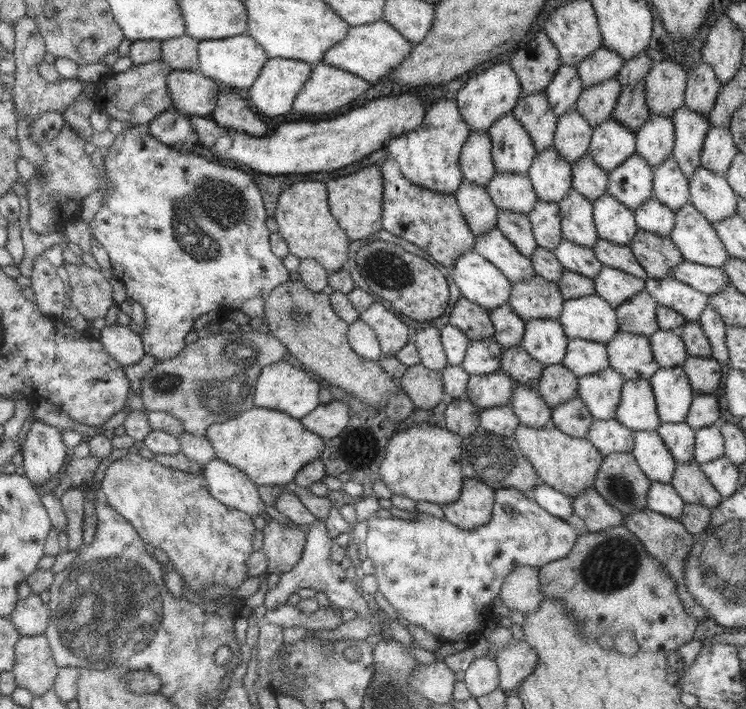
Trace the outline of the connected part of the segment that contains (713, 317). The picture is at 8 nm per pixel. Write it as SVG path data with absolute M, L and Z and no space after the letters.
M708 304L698 322L702 325L706 337L710 341L712 348L712 358L719 360L722 364L729 362L729 352L726 346L726 323L712 304Z

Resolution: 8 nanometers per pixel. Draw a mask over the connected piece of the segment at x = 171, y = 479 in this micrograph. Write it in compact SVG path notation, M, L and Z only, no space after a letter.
M128 453L108 466L101 482L105 501L138 531L144 544L161 548L195 594L221 584L236 590L248 578L248 557L254 553L252 517L216 500L201 473L162 466L154 459Z

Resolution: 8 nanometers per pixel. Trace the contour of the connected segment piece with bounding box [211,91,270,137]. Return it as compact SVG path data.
M220 92L216 100L216 108L211 117L218 126L234 129L252 136L270 136L270 128L260 116L248 105L248 101L240 95L230 92Z

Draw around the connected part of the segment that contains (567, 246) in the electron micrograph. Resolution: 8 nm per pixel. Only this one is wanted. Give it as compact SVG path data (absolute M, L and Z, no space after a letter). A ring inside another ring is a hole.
M564 237L553 252L564 269L576 272L585 278L594 279L602 267L593 248L578 245Z

